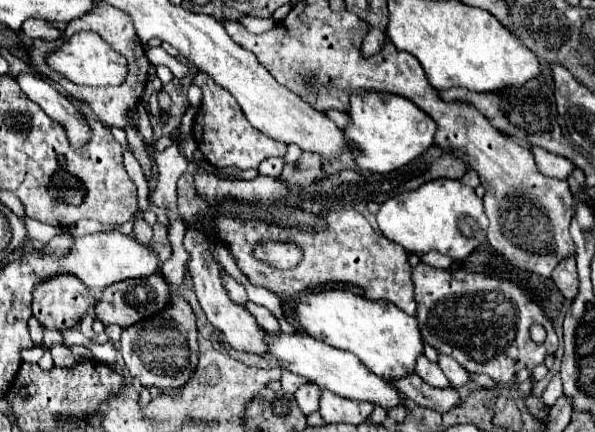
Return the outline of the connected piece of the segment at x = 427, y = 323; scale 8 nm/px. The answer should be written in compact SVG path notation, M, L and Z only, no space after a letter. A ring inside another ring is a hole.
M425 262L413 266L413 284L415 284L415 300L417 300L417 320L423 340L433 346L437 352L455 358L467 372L471 374L487 374L499 384L507 382L525 382L531 378L535 366L543 364L547 354L555 354L557 350L557 334L549 318L545 318L543 310L531 300L525 288L515 282L491 278L479 272L467 270L441 270L433 268ZM533 324L541 324L547 330L547 340L543 344L535 344L529 336L529 328Z

